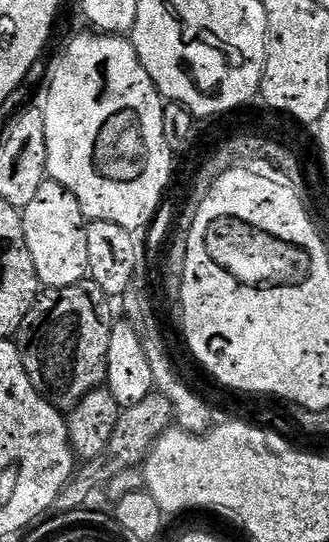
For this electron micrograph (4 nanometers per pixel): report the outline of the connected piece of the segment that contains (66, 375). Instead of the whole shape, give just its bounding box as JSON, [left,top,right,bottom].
[18,280,113,412]

